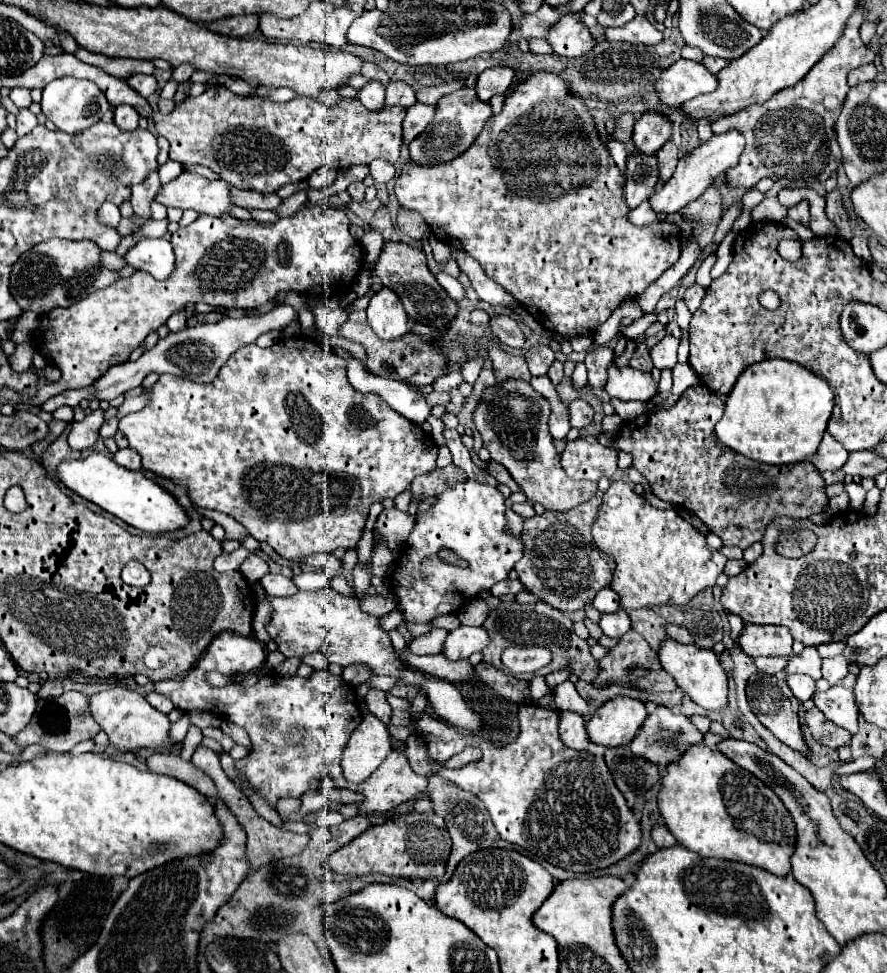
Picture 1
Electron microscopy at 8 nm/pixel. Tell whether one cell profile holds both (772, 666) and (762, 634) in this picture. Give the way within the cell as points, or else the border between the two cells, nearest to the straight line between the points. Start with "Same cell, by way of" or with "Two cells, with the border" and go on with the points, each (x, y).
Two cells, with the border (754, 660), (762, 656), (790, 657)

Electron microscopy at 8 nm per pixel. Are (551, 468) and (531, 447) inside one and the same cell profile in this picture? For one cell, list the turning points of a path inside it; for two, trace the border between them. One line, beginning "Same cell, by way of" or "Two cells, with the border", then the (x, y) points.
Same cell, by way of (545, 455)

